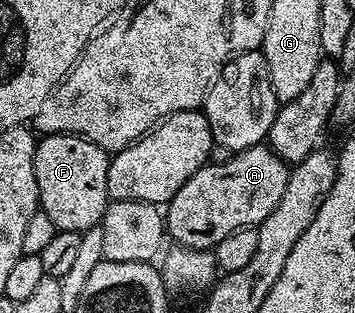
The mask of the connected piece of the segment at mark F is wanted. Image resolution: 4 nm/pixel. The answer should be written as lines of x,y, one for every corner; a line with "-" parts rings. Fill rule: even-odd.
46,134
35,148
35,184
39,209
47,212
58,230
76,230
84,232
98,225
111,201
107,192
107,168
110,155
86,138
77,134

